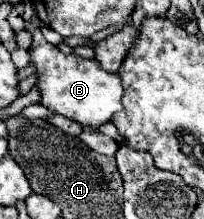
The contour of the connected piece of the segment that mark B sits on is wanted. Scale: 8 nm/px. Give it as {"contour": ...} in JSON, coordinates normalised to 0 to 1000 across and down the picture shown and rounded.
{"contour":[[[127,91],[118,137],[157,164],[137,219],[147,301],[176,311],[176,402],[196,411],[196,457],[216,493],[373,548],[402,575],[490,575],[539,557],[569,511],[598,502],[598,393],[578,338],[529,338],[451,265],[392,265],[363,247],[304,247],[275,210],[235,201],[167,100]]]}

